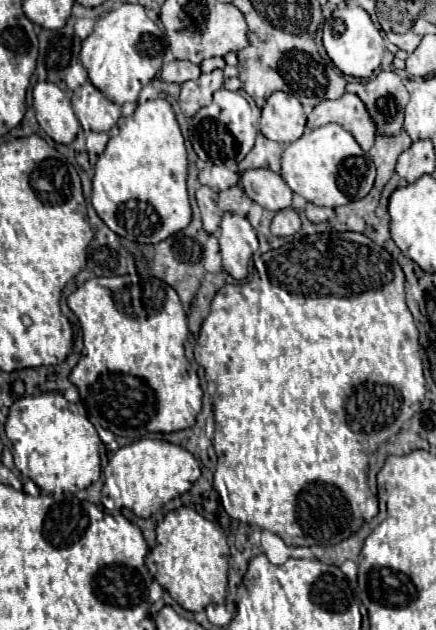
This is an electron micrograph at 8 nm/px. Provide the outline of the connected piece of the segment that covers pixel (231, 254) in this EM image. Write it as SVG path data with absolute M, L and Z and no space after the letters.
M224 213L220 231L220 253L224 269L234 279L246 279L248 261L259 247L256 231L246 217L240 217L236 213Z

